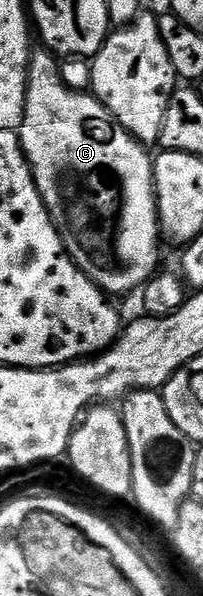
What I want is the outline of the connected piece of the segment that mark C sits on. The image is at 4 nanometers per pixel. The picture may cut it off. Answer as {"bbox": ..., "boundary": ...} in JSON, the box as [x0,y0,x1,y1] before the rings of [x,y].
{"bbox":[18,49,162,295],"boundary":[[[47,49],[33,50],[32,58],[28,60],[24,120],[18,134],[38,185],[38,193],[62,237],[69,257],[105,293],[124,295],[135,287],[136,290],[143,288],[161,270],[162,232],[152,176],[153,156],[148,155],[149,148],[122,129],[122,125],[116,123],[95,95],[71,91],[62,81],[57,56]]]}

